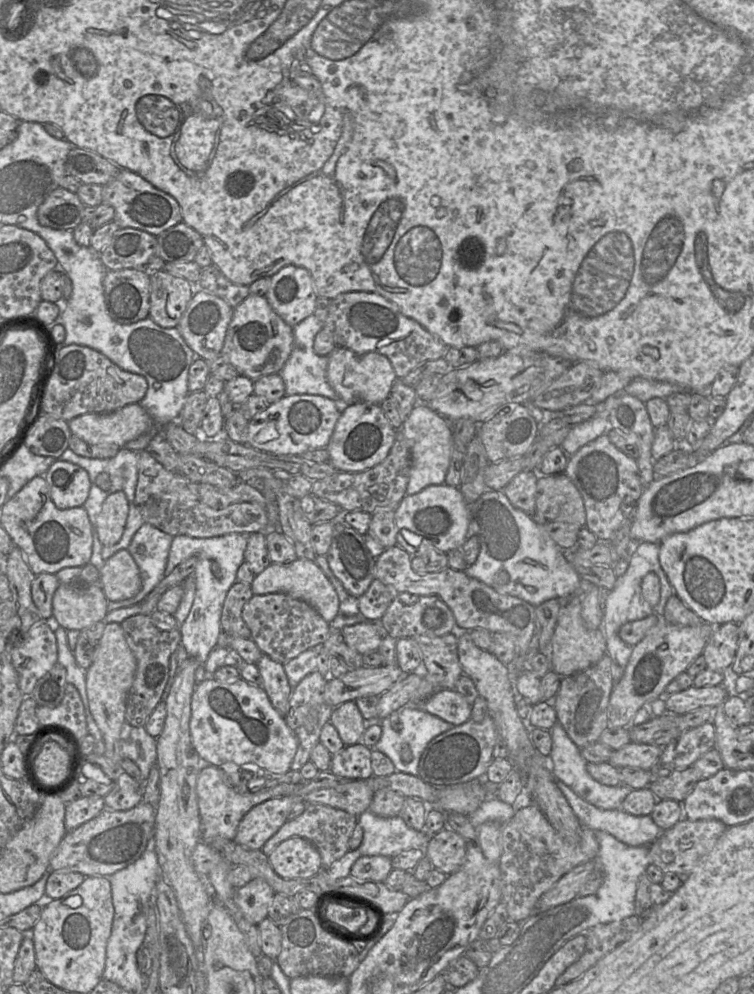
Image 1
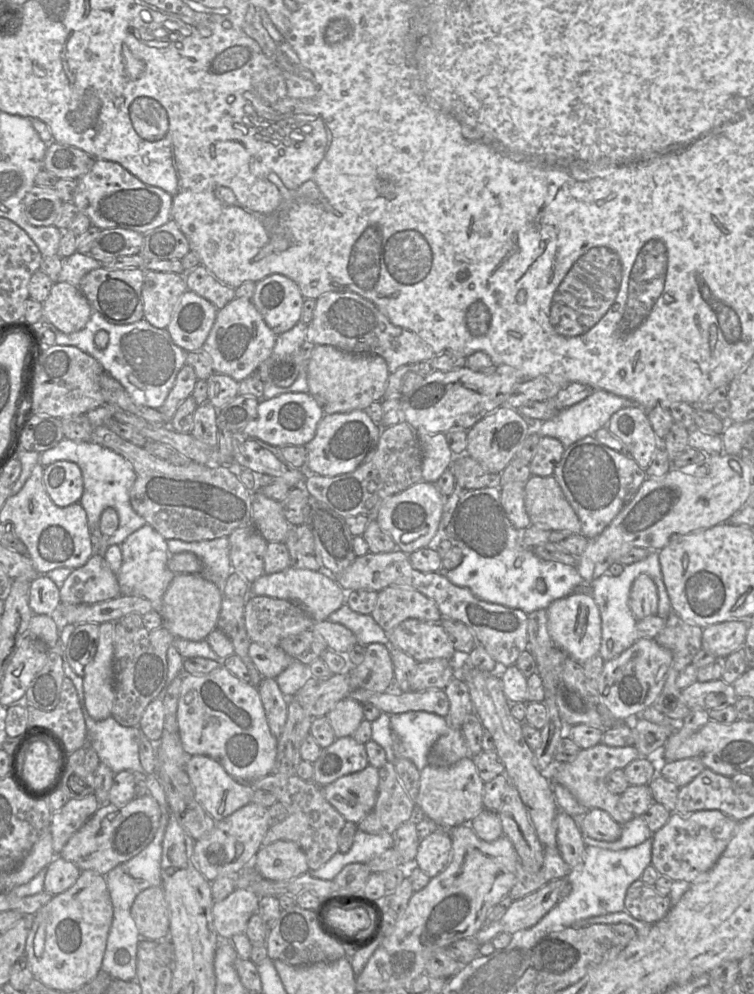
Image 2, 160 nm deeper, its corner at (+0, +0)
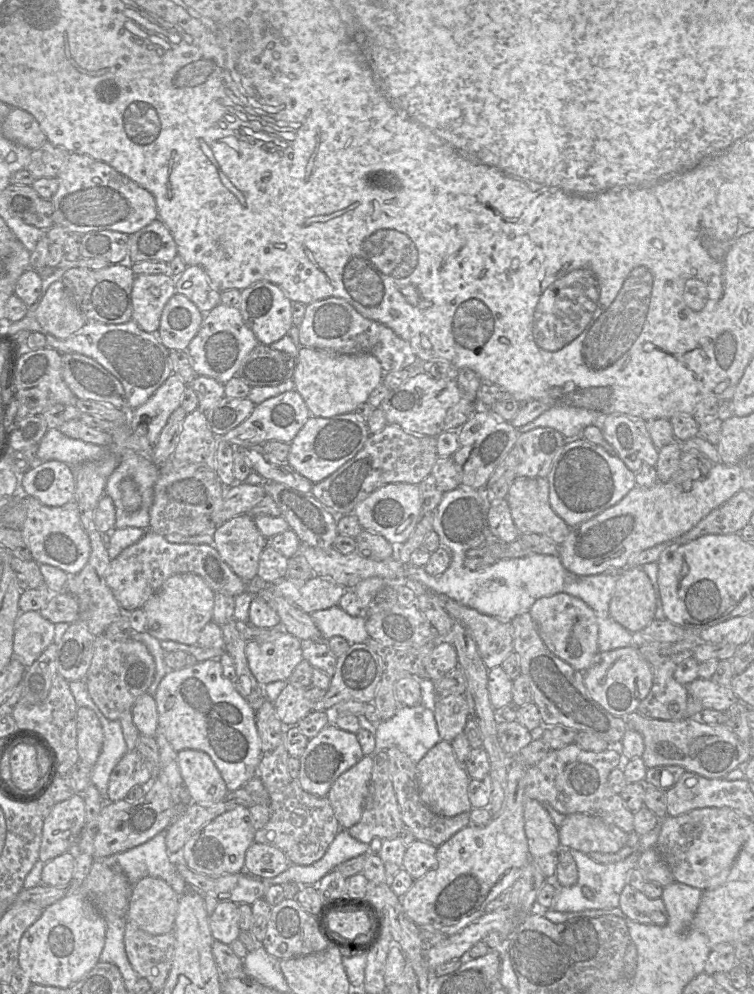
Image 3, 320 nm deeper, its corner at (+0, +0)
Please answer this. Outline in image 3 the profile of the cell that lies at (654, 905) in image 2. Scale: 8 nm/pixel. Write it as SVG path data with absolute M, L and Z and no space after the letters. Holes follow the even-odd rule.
M629 884L620 895L619 908L628 918L642 924L664 926L668 922L668 913L661 897L650 899Z

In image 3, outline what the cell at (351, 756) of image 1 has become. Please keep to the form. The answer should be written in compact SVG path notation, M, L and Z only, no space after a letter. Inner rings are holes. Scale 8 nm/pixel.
M329 724L315 737L309 739L307 747L299 757L300 771L297 780L306 792L326 797L332 784L364 756L356 734L343 731L334 724Z

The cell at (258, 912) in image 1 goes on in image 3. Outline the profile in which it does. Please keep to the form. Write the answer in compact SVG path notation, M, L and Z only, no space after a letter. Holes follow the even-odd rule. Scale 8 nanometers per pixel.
M229 900L220 901L209 917L209 927L215 940L231 945L241 932L238 904Z

